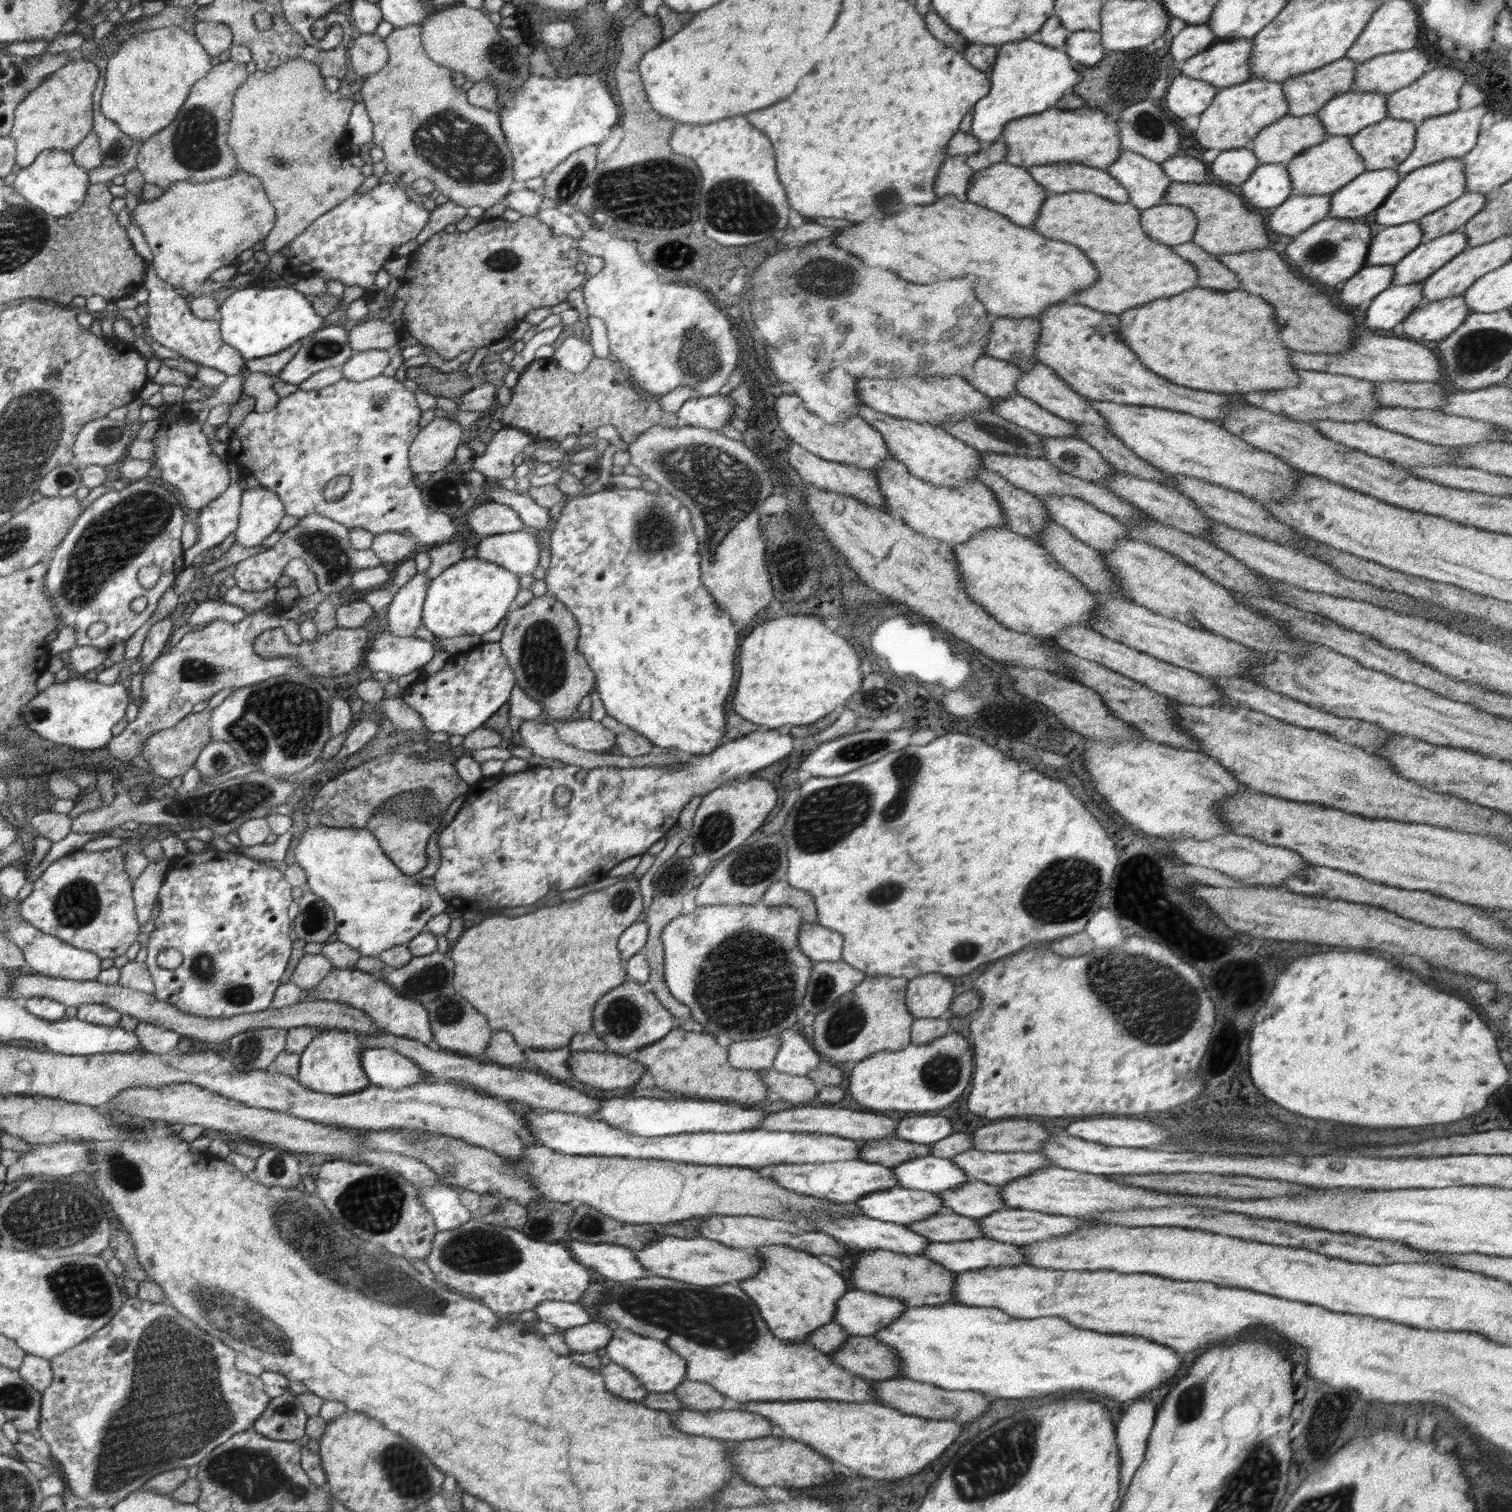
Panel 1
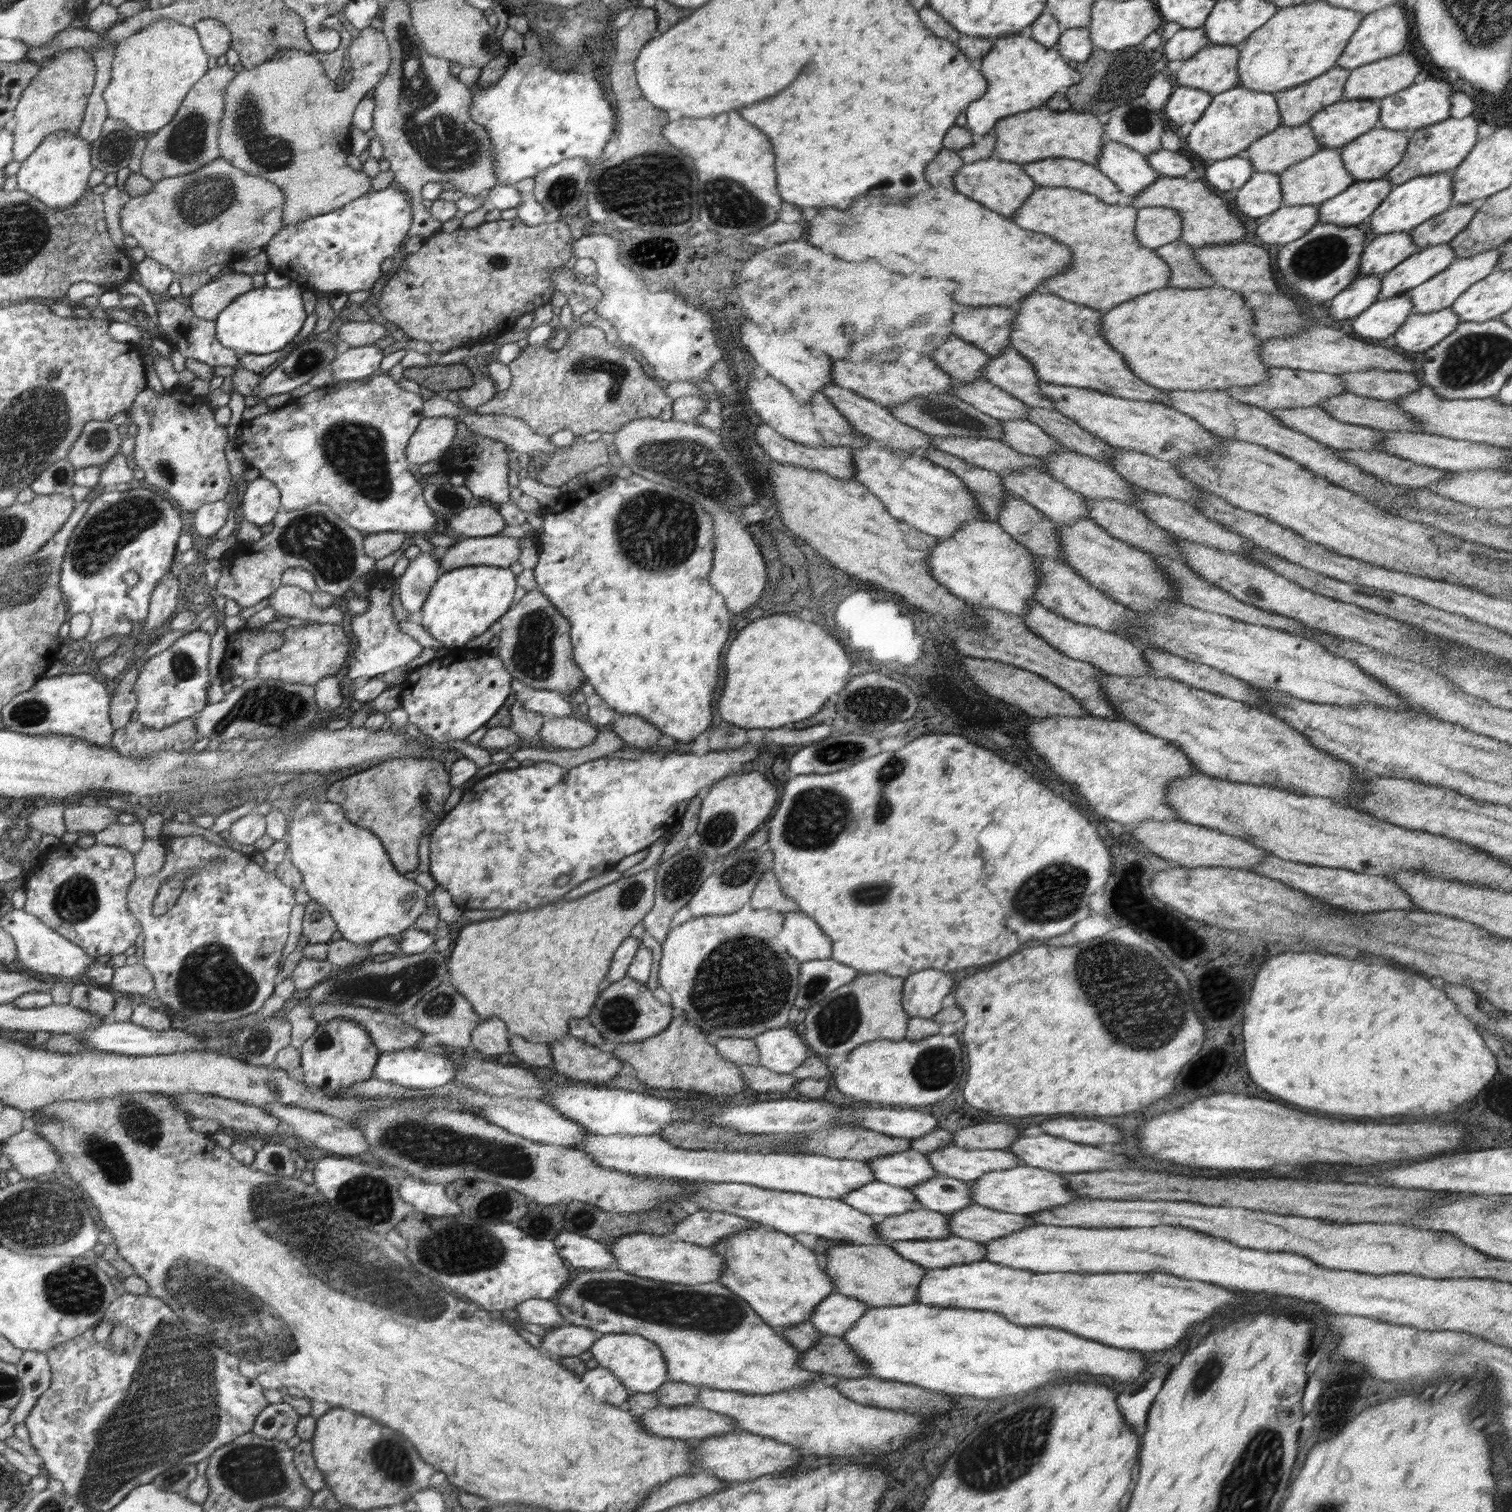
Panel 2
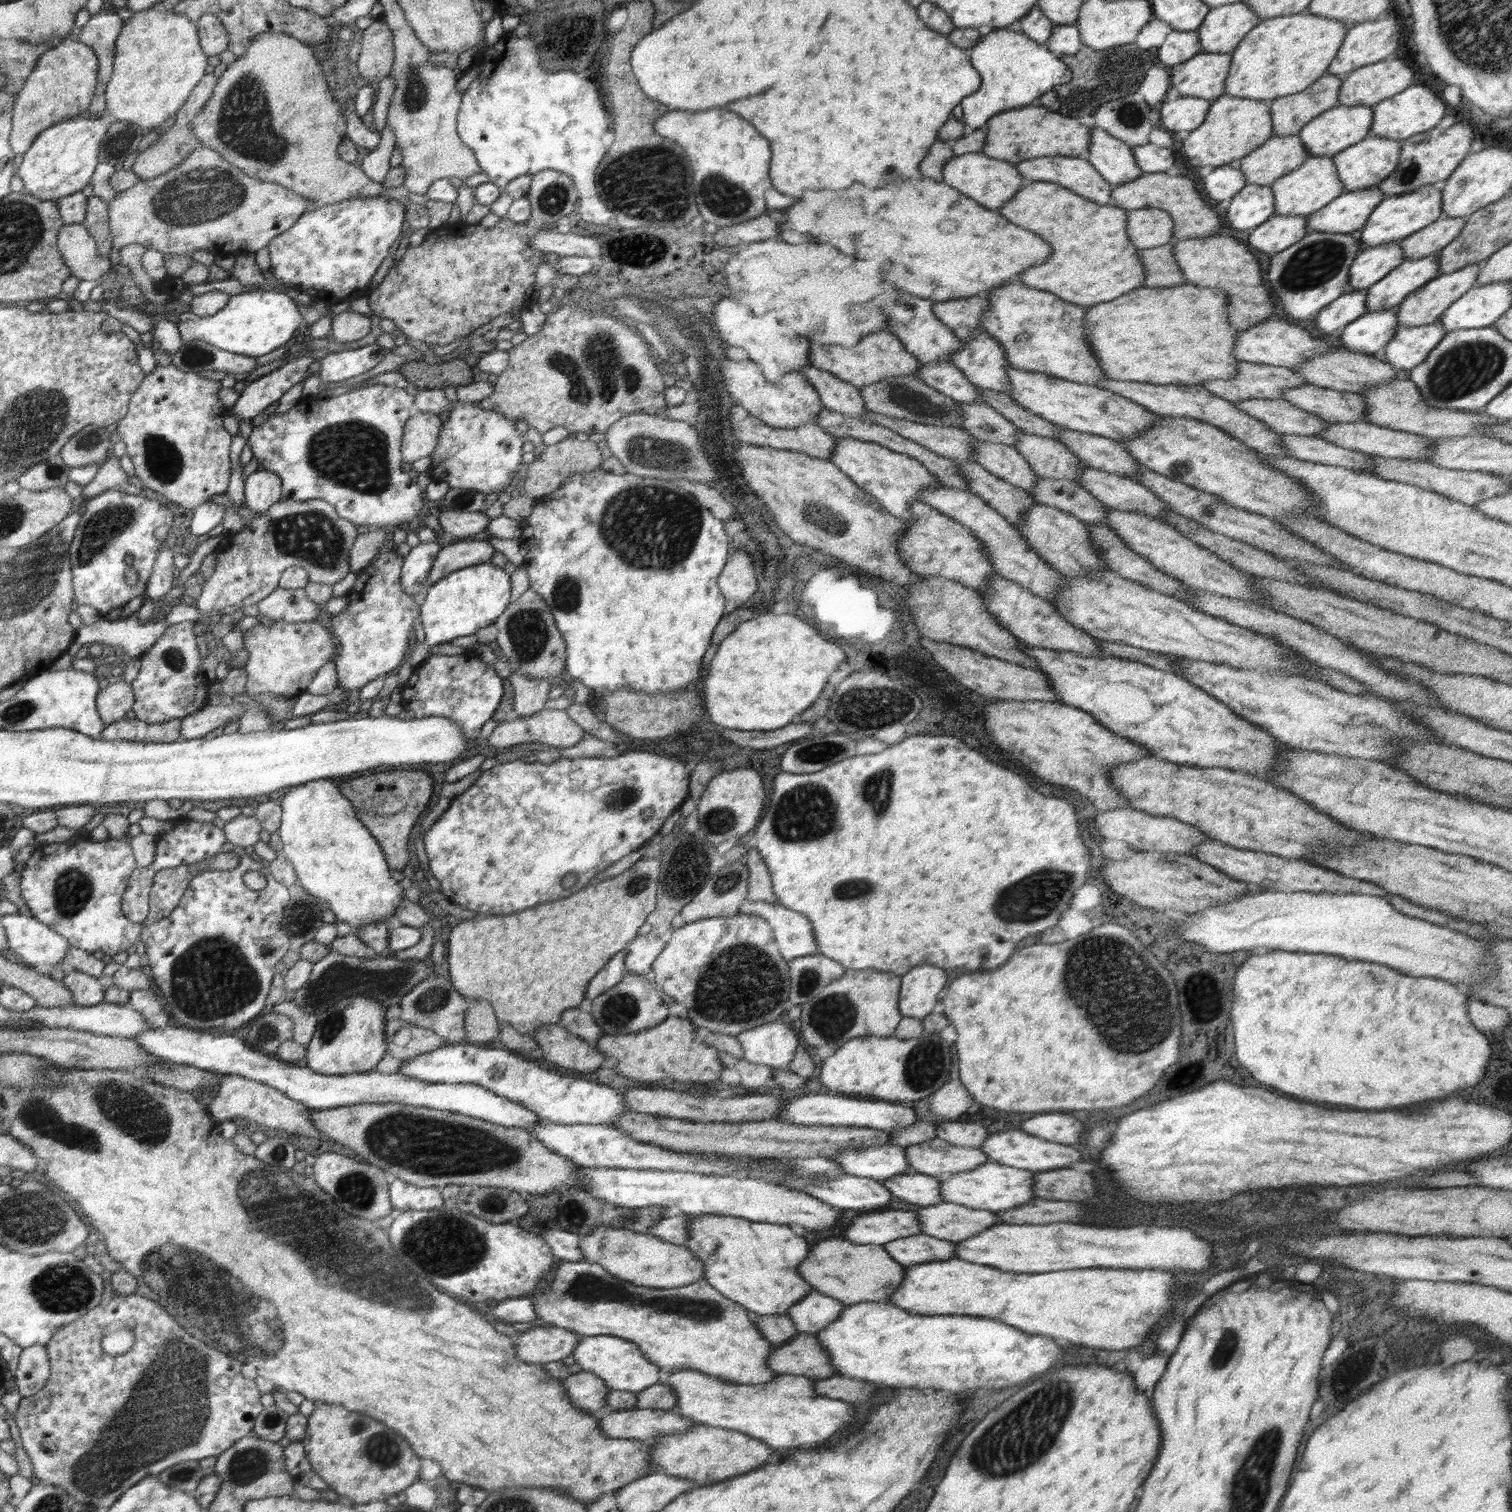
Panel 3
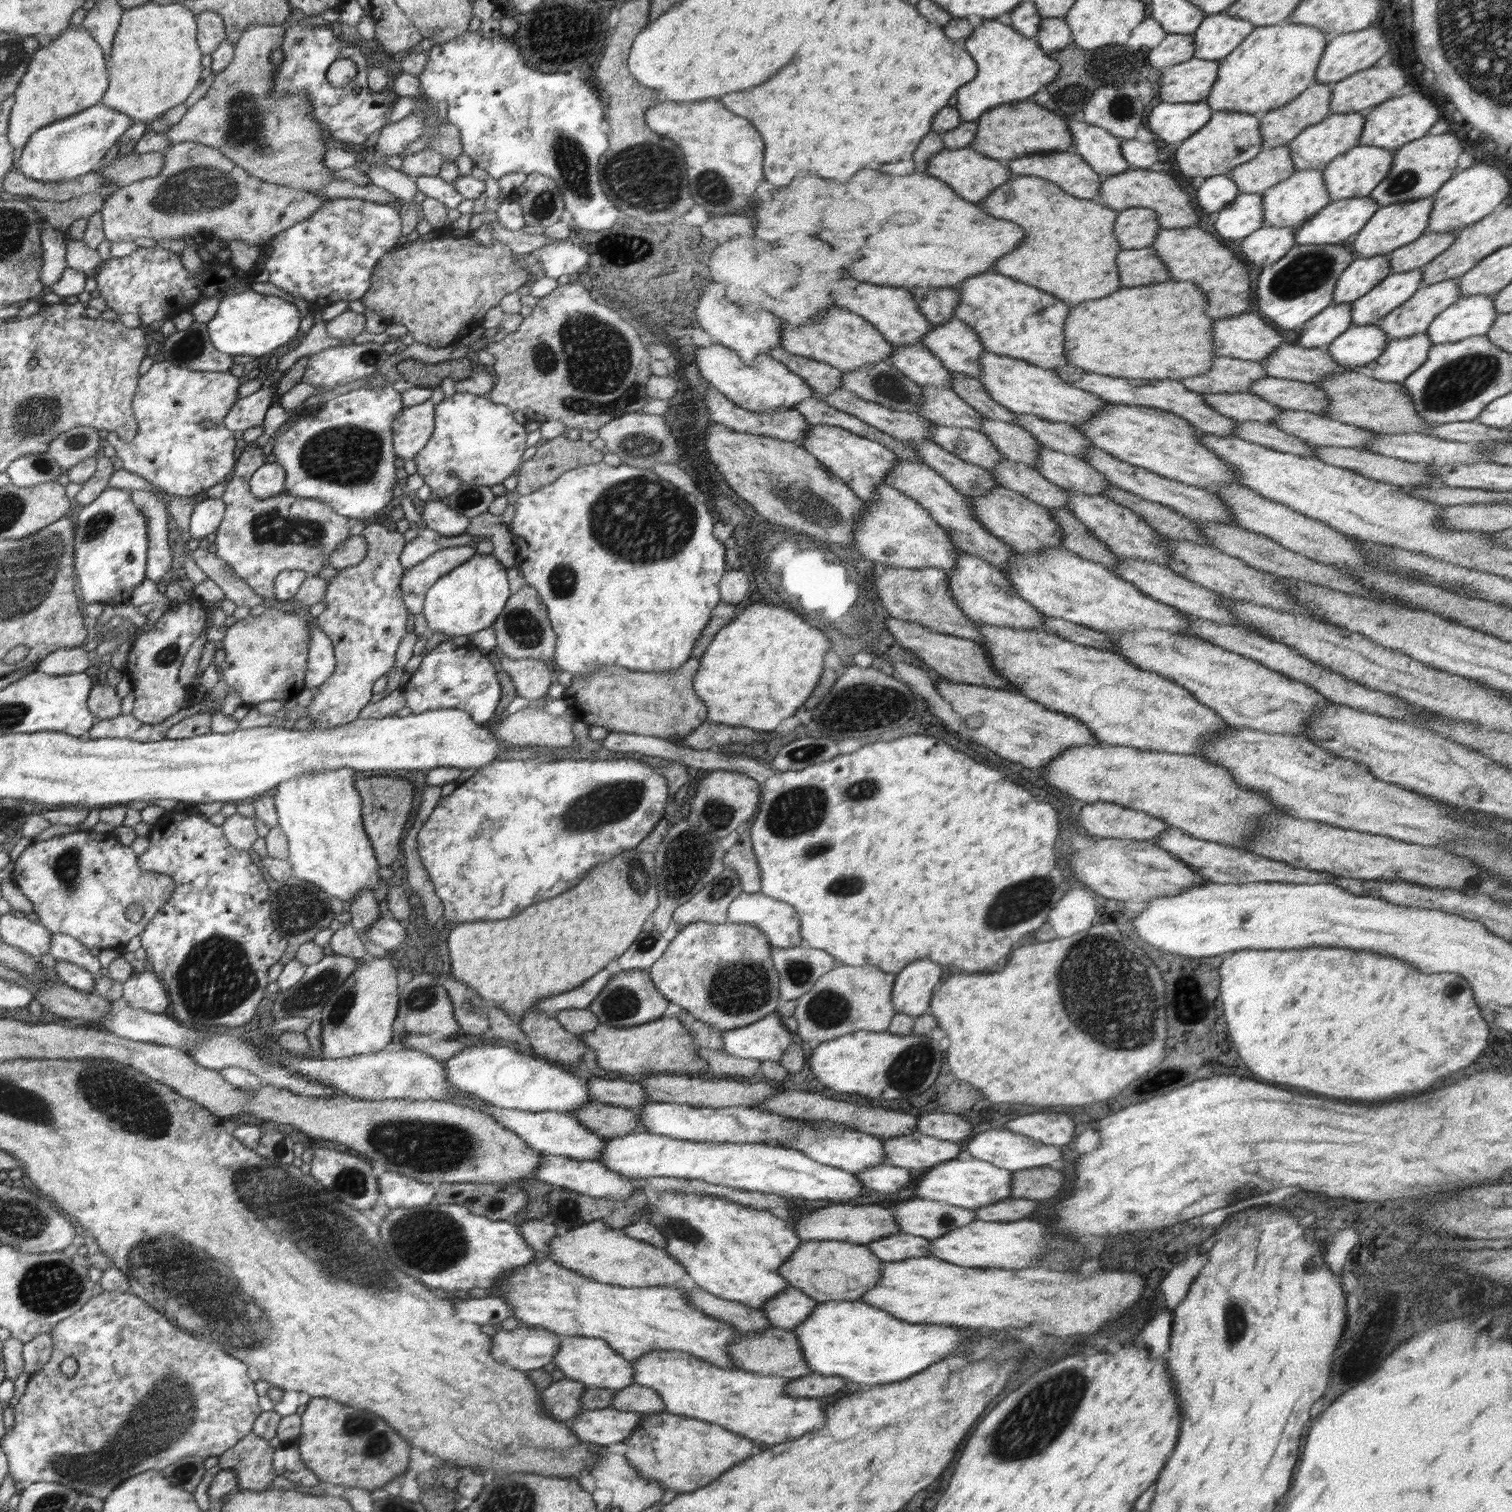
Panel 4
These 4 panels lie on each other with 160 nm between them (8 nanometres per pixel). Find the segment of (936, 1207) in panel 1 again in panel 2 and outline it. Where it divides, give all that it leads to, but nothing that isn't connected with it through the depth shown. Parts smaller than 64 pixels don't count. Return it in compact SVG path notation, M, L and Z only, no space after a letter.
M880 1181L863 1184L860 1188L848 1192L841 1199L852 1208L876 1217L910 1212L914 1203L919 1202L909 1188Z

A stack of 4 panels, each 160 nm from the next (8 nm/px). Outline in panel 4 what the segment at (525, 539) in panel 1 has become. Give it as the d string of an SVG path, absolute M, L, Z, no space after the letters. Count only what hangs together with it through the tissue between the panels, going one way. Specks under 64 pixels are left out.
M449 547L422 560L420 564L406 570L403 582L399 585L403 601L414 616L423 612L427 590L442 576L458 568L460 564L468 562L472 556L478 554L476 548Z

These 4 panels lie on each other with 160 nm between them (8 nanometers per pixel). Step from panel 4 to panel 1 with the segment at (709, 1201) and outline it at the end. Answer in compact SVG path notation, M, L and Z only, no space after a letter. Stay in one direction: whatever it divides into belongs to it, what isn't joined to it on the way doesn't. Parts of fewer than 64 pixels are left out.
M766 1245L755 1249L757 1256L763 1260L763 1267L755 1275L738 1282L738 1286L760 1306L771 1333L785 1343L801 1343L807 1336L832 1323L835 1316L838 1299L848 1290L841 1273L834 1271L829 1265L822 1263L818 1257L789 1247L788 1245Z

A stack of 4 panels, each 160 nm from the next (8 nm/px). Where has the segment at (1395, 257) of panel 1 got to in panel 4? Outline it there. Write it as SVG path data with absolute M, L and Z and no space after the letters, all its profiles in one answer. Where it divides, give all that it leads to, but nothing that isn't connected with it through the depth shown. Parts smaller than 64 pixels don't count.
M1388 255L1359 257L1351 262L1340 275L1332 295L1332 303L1353 303L1379 285L1390 274Z

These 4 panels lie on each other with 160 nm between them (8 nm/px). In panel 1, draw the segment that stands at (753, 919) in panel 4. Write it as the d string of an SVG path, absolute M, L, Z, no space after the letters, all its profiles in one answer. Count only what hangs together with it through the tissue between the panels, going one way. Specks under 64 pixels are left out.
M804 923L799 928L799 948L812 960L842 961L844 937L816 923Z

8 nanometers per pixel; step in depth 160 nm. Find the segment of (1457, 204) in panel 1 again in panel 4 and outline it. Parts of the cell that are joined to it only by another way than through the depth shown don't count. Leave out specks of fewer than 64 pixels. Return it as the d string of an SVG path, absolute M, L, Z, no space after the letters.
M1425 232L1414 242L1393 250L1389 255L1391 274L1416 270L1434 260L1447 248L1452 246L1458 233L1451 232Z

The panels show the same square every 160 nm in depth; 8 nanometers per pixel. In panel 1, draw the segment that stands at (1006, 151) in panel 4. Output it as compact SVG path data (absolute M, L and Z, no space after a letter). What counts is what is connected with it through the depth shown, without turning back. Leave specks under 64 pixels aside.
M1055 106L1035 115L1012 120L1001 132L1007 147L1005 162L1025 169L1059 162L1106 169L1123 151L1119 134L1117 120L1108 117L1099 108L1084 107L1065 111Z

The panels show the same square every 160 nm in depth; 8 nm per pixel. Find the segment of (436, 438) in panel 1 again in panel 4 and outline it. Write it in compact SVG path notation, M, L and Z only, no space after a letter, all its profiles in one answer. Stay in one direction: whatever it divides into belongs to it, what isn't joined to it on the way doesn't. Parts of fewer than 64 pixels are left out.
M424 401L404 407L396 417L396 454L406 460L415 456L427 446L434 434L434 404Z

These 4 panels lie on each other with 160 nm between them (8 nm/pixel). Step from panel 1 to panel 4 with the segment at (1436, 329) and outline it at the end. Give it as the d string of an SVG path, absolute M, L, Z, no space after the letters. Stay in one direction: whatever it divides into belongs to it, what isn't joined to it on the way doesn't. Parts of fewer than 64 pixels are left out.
M1427 332L1390 341L1385 352L1370 364L1369 376L1384 382L1402 382L1425 362L1431 346Z

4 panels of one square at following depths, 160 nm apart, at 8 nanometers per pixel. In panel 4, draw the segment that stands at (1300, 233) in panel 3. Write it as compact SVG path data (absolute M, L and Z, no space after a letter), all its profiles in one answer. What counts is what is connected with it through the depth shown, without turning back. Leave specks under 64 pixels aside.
M1266 226L1242 240L1241 258L1250 266L1266 266L1278 262L1294 245L1297 227Z

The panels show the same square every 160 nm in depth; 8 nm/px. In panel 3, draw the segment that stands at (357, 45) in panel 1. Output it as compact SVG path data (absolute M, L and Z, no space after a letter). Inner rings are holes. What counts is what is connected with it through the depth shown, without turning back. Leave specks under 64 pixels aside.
M379 17L368 28L359 31L361 51L357 70L379 91L379 83L391 75L395 63L394 36L391 28ZM261 32L252 39L246 54L227 67L220 77L220 84L216 84L212 104L208 104L204 112L200 111L200 116L196 116L190 125L194 129L192 135L201 144L219 152L224 160L235 164L248 176L281 184L298 196L304 196L308 200L307 212L358 196L372 198L384 194L380 182L338 156L337 148L346 138L346 118L342 118L341 104L334 102L318 66L318 58L314 58L314 52L308 46L281 32Z

